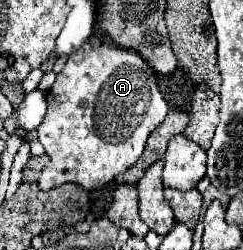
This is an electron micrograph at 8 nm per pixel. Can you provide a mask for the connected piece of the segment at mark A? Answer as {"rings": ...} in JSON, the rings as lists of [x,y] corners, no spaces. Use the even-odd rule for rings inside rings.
{"rings":[[[84,43],[74,55],[68,57],[46,99],[48,113],[44,123],[38,127],[38,141],[44,145],[46,155],[50,157],[50,163],[38,181],[42,191],[50,191],[62,183],[76,183],[86,191],[102,189],[108,181],[130,169],[140,159],[148,135],[168,115],[168,103],[158,91],[152,67],[134,51],[114,45],[92,47],[90,43]]]}

